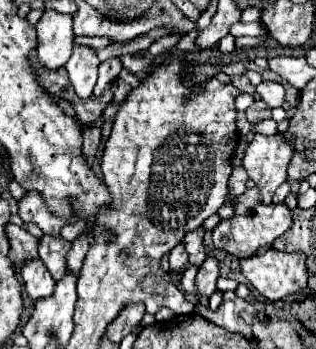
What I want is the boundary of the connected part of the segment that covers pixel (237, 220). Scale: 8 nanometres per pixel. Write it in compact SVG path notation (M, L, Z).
M252 187L236 197L234 215L230 219L222 219L216 225L216 229L212 231L212 245L238 259L246 259L246 257L256 255L262 247L272 245L272 241L276 237L284 235L290 229L290 225L292 225L292 211L284 203L280 203L280 205L260 203L256 187Z

